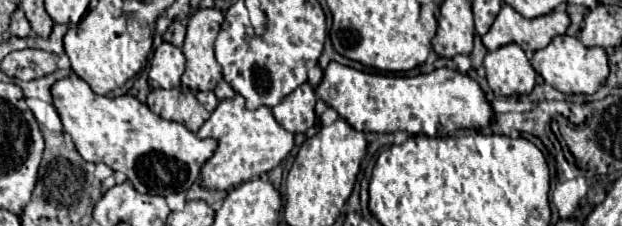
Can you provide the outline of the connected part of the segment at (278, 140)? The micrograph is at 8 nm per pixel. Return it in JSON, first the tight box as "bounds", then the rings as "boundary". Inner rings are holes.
{"bounds":[196,95,294,191],"boundary":[[[242,95],[220,101],[210,119],[196,133],[196,137],[210,137],[218,141],[214,155],[202,165],[200,177],[200,187],[212,191],[228,191],[242,181],[260,177],[260,173],[274,169],[294,147],[294,135],[276,123],[272,111],[268,107],[248,111]]]}

